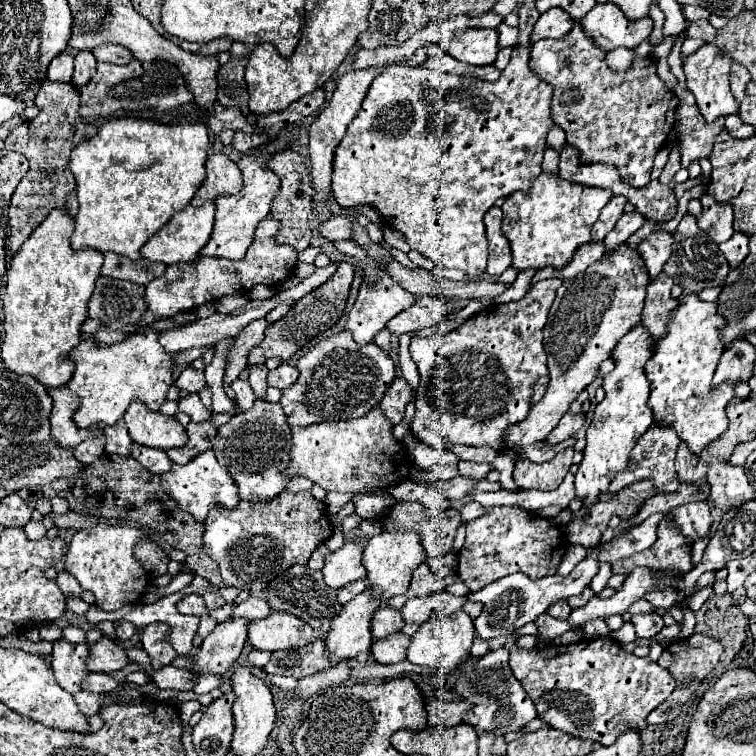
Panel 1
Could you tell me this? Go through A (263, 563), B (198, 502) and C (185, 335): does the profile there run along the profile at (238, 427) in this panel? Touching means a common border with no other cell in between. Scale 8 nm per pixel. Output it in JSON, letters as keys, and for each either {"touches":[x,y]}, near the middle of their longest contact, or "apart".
{"A":{"touches":[265,500]},"B":{"touches":[229,473]},"C":"apart"}

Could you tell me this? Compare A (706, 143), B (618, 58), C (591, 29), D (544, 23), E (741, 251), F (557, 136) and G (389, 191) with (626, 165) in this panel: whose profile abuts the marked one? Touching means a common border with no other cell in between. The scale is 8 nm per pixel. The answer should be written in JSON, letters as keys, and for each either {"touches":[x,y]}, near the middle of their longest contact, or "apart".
{"A":{"touches":[676,109]},"B":{"touches":[613,68]},"C":{"touches":[591,38]},"D":{"touches":[555,38]},"E":"apart","F":{"touches":[563,131]},"G":{"touches":[543,81]}}

